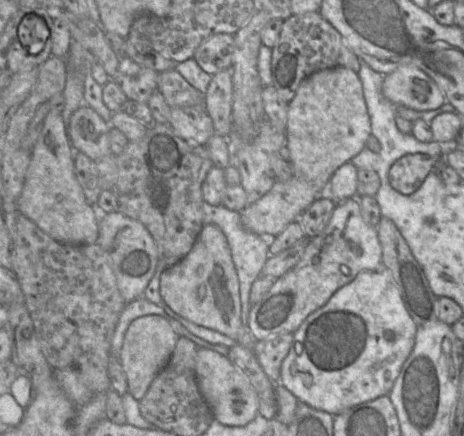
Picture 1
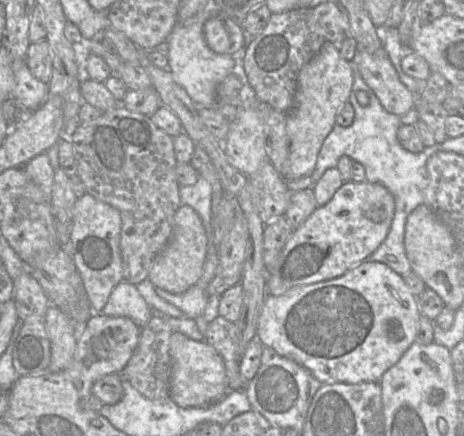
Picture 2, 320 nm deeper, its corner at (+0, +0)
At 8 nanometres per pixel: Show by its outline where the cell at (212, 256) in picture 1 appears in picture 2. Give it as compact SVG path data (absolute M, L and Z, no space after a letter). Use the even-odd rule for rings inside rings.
M181 205L173 222L171 238L165 248L153 259L148 279L151 283L173 294L180 294L200 279L207 255L207 236L198 213L188 205Z

